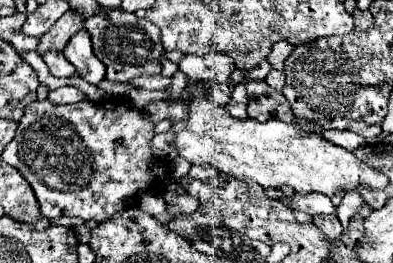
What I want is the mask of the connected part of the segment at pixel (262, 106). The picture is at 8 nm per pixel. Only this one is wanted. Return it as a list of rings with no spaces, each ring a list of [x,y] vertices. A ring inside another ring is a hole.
[[[248,80],[248,116],[266,122],[270,118],[278,118],[282,122],[292,122],[294,114],[282,92],[266,86],[266,80]]]

